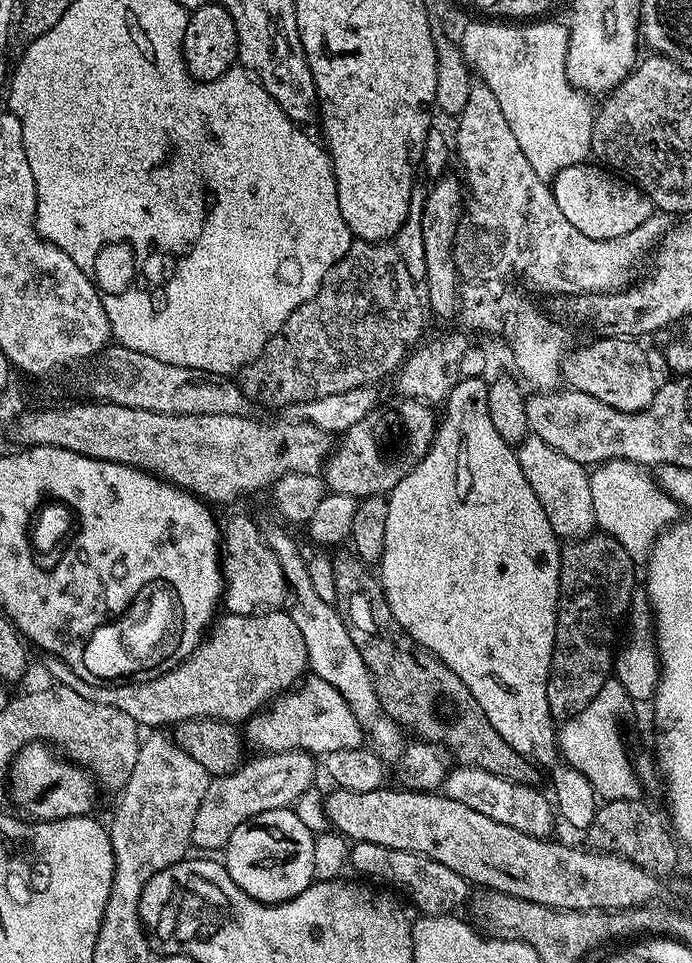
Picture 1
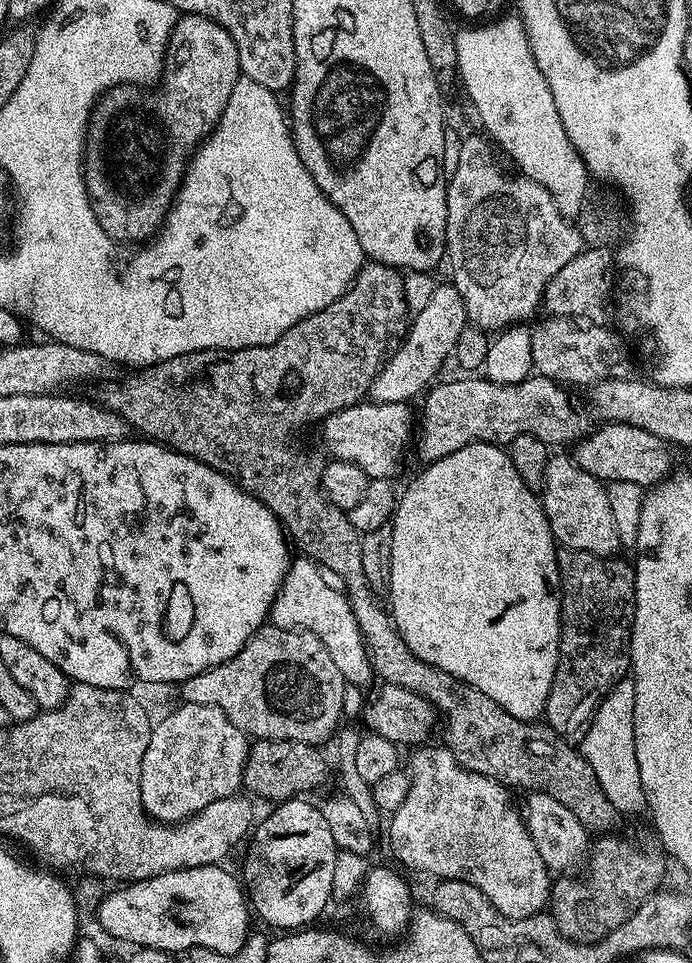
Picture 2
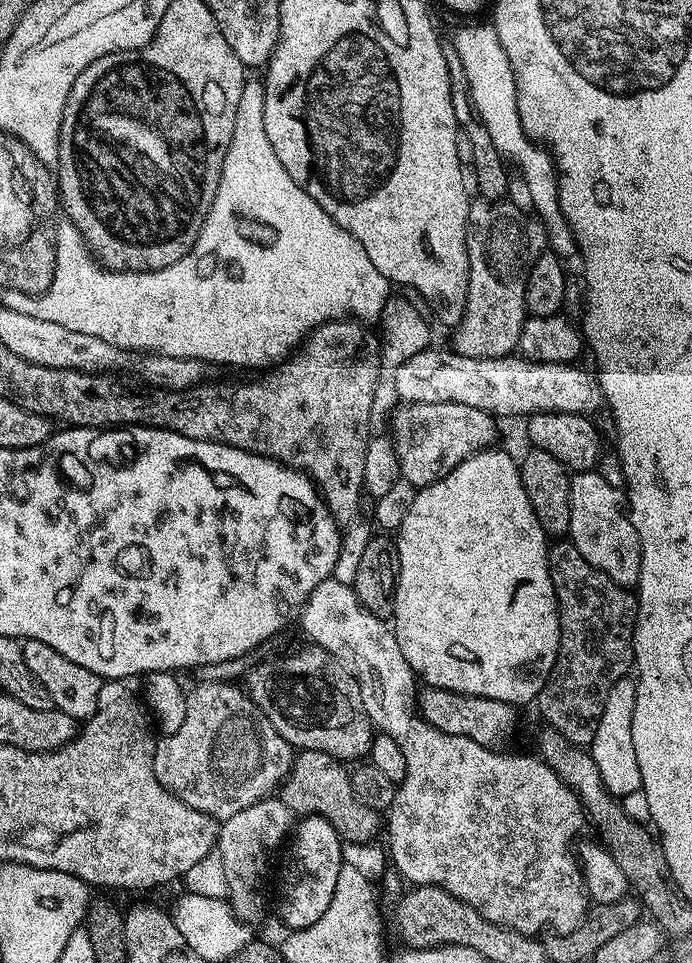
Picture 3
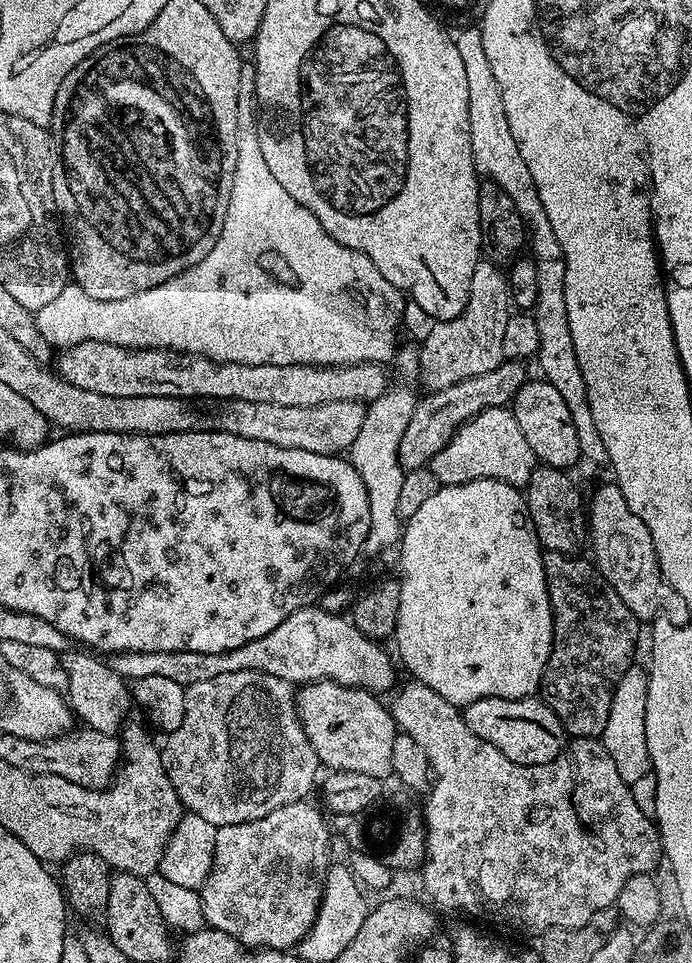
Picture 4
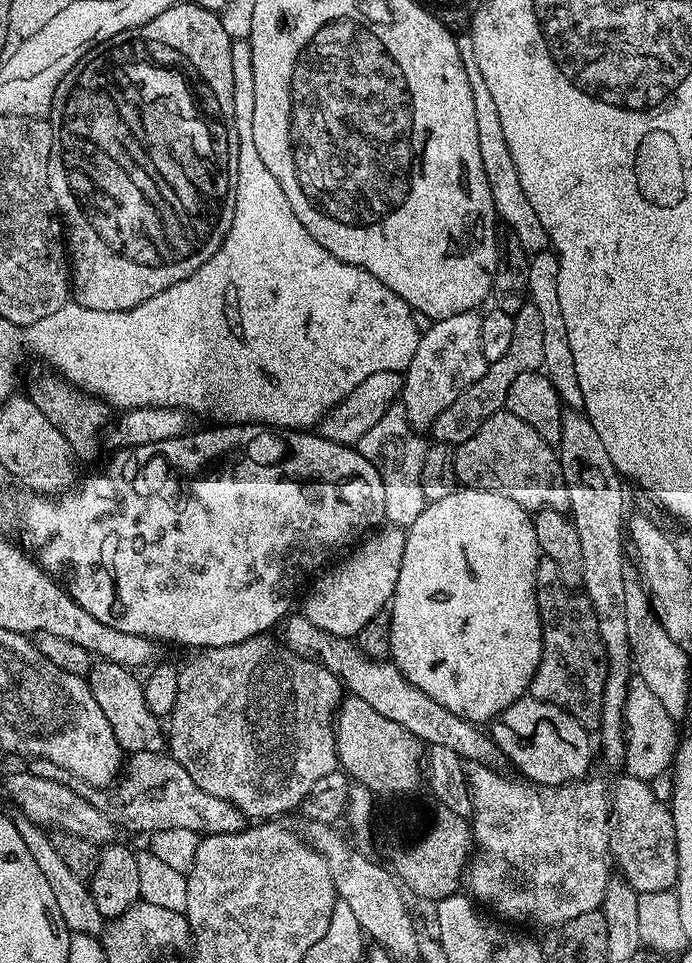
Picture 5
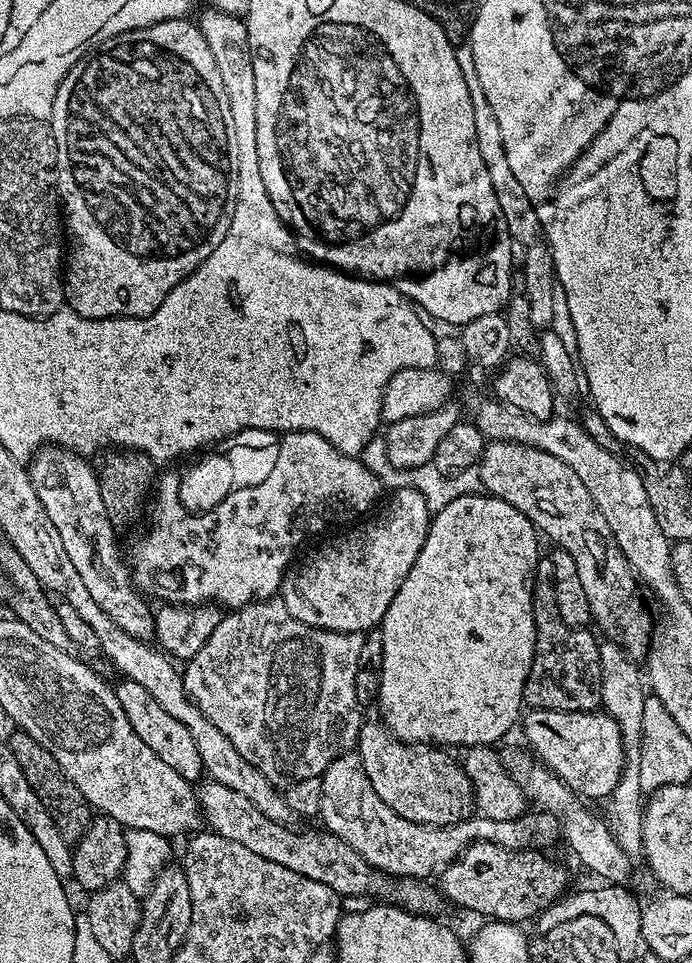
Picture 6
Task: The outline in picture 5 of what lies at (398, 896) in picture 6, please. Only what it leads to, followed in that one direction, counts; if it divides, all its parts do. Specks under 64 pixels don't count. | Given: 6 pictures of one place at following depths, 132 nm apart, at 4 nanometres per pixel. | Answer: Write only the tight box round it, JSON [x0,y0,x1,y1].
[26,751,246,836]

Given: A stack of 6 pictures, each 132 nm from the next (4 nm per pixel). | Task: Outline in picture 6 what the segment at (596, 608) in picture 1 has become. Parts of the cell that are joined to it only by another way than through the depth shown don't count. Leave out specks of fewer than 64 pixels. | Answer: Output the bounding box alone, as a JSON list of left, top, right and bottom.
[524,559,600,712]

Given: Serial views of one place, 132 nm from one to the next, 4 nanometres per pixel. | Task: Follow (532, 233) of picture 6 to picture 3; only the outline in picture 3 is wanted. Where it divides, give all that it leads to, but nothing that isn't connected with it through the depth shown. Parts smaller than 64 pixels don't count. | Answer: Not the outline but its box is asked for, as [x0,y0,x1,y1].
[450,22,578,262]

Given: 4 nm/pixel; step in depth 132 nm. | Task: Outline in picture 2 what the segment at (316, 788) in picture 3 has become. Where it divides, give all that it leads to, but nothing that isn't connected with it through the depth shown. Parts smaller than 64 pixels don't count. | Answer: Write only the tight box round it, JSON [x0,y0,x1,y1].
[243,740,330,802]

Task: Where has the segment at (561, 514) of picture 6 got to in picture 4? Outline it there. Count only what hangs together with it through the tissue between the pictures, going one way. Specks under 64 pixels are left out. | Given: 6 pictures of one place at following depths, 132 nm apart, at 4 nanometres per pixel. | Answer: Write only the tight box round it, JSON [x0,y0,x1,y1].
[430,406,538,486]

